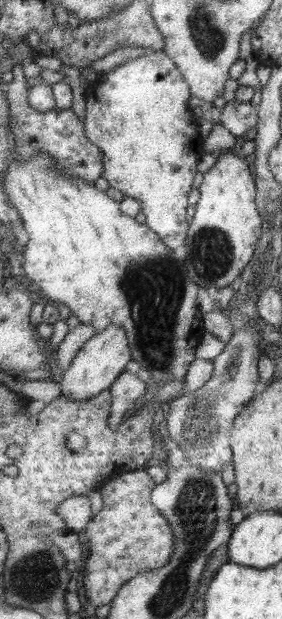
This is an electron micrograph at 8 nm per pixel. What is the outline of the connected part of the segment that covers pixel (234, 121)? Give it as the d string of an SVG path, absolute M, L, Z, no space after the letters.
M234 99L223 104L219 111L223 128L235 137L245 136L249 129L256 127L256 111L249 103L237 102Z

